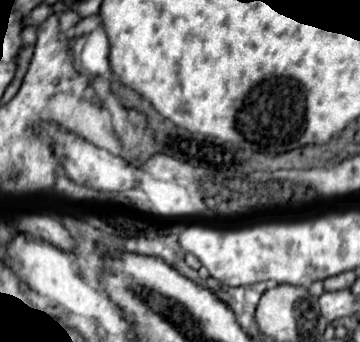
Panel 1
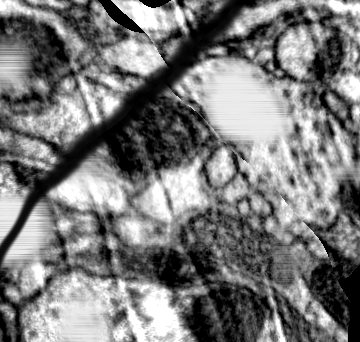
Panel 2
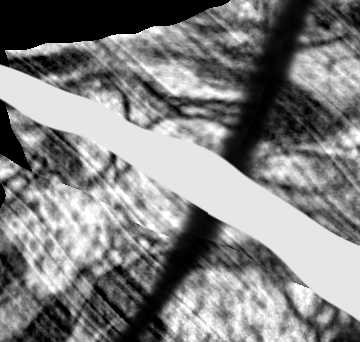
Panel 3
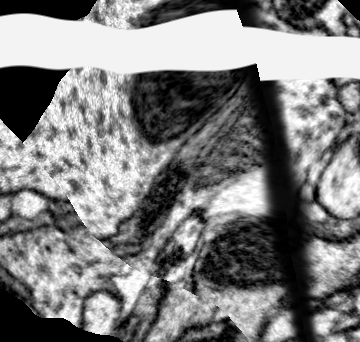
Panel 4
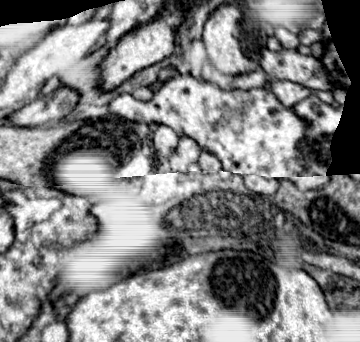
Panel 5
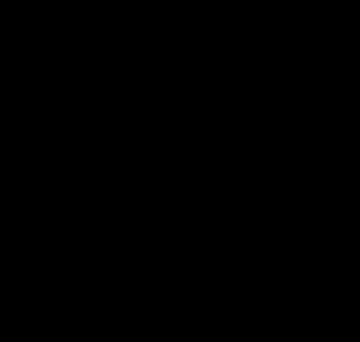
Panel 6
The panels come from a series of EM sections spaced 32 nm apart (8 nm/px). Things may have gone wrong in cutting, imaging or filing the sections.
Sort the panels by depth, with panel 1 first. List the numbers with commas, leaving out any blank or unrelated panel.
1, 2, 3, 4, 5

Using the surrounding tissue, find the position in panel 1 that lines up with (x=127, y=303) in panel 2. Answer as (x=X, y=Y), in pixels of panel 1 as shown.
(x=181, y=99)

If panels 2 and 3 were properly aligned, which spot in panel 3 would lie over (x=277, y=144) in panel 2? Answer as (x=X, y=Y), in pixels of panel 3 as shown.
(x=77, y=225)

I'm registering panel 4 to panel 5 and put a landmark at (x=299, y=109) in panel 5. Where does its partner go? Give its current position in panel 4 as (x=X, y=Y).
(x=334, y=85)

